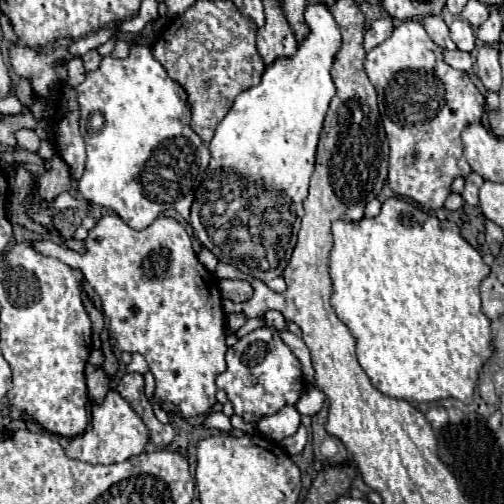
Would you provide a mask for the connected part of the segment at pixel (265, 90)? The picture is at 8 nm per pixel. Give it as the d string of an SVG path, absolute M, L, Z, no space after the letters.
M309 3L305 7L305 25L309 27L309 35L299 43L297 53L293 57L275 59L265 69L261 83L241 93L225 119L217 125L209 143L211 161L191 205L191 227L195 229L195 237L201 245L205 245L219 261L229 263L241 273L263 283L269 283L285 271L285 265L295 249L303 217L303 201L307 197L309 177L315 165L319 133L327 107L335 95L331 67L337 51L341 49L339 25L329 7L323 3Z

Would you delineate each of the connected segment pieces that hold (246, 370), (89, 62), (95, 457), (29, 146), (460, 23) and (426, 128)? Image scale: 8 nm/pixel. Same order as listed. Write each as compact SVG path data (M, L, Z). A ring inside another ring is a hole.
M261 327L247 333L227 351L227 369L217 377L217 387L227 391L235 413L243 417L245 423L259 423L261 417L275 415L281 407L297 403L303 391L303 371L279 331Z
M91 49L89 53L81 55L79 59L83 61L83 65L85 65L85 71L93 71L93 69L97 69L97 67L99 67L99 63L101 63L101 59L103 59L103 57L97 53L97 49Z
M111 389L103 399L103 403L91 405L91 425L87 427L85 433L69 441L69 445L65 447L65 453L71 459L109 465L109 463L121 463L129 457L141 455L147 443L149 443L147 425L141 421L141 417L137 417L135 409L115 389Z
M19 129L19 131L15 133L15 139L17 139L17 145L19 145L19 147L23 147L23 149L27 149L27 151L31 151L31 153L37 153L39 143L41 143L41 139L37 137L37 133L31 131L31 129Z
M455 17L455 21L451 23L449 31L451 31L451 39L457 45L457 49L461 49L461 51L473 51L473 47L475 47L475 35L473 35L471 25L465 19Z
M419 19L403 21L393 29L393 35L387 41L371 49L365 57L365 73L369 75L369 81L377 91L381 121L391 147L389 187L395 193L411 197L429 209L443 207L445 199L451 193L449 189L451 181L455 177L465 177L471 173L471 167L463 155L461 131L467 123L481 121L483 107L485 107L483 95L473 85L467 73L457 71L451 65L443 63L443 49L429 39Z

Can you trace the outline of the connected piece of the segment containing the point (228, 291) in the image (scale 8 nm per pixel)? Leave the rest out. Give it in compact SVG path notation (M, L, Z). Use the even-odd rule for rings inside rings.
M225 279L219 281L219 289L221 289L221 297L231 299L233 303L245 303L251 297L251 283L245 279Z

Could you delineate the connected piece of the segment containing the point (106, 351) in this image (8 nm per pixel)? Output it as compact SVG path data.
M107 343L103 345L103 355L105 355L103 369L105 369L105 373L111 377L111 375L115 375L115 373L117 373L117 369L119 369L119 361L117 361L117 357L113 355L113 351L111 351L111 347L109 347Z

